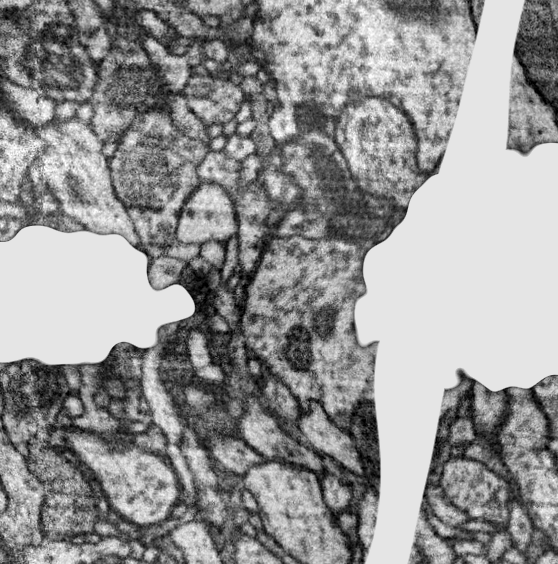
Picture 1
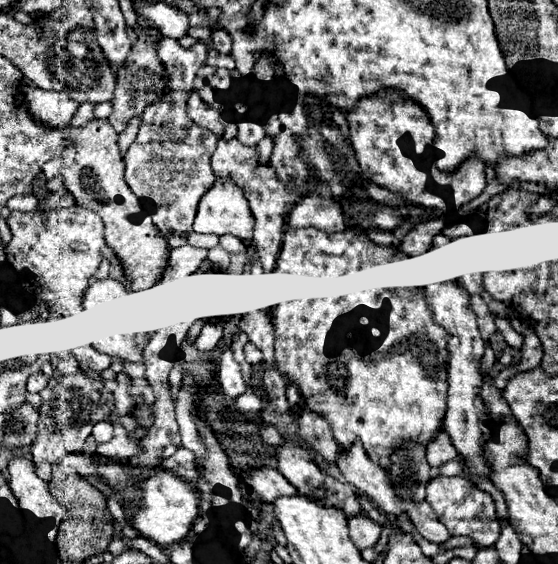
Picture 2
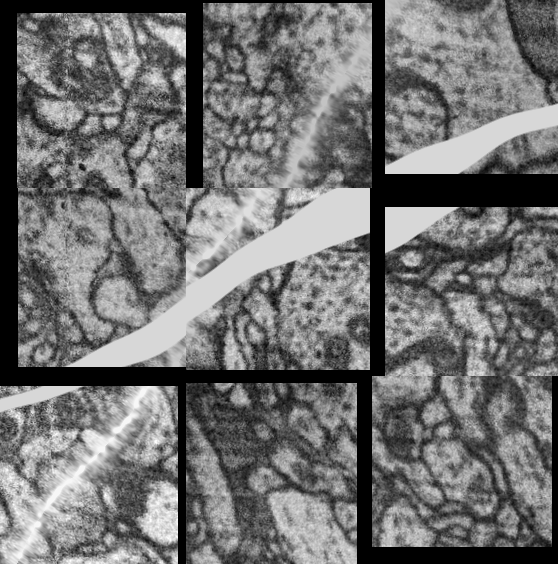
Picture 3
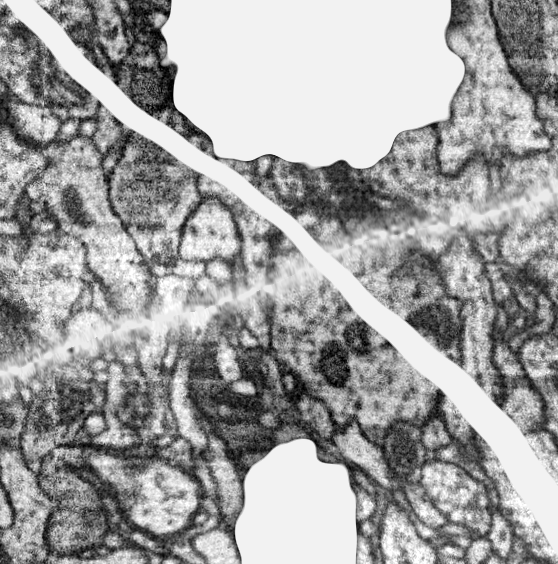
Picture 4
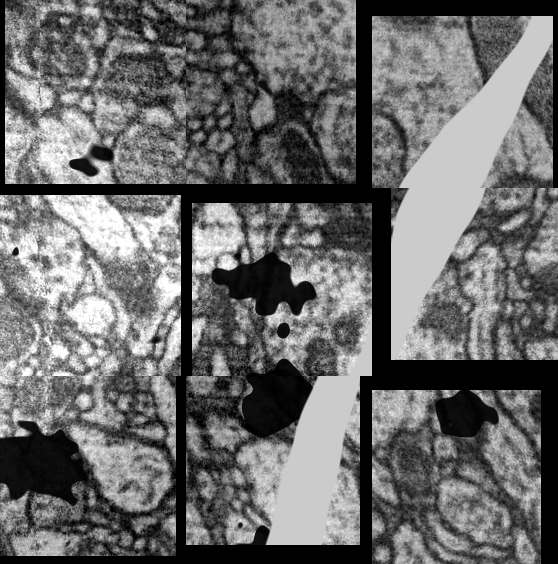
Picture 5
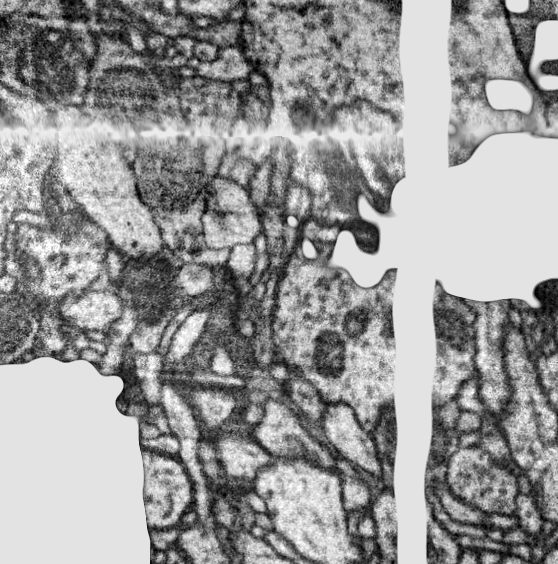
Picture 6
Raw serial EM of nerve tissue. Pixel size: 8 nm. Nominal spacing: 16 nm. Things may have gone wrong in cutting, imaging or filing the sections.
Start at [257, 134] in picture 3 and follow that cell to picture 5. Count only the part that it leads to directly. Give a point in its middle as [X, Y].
[220, 142]

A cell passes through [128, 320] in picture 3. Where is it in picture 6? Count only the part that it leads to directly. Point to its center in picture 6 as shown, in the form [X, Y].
[93, 311]

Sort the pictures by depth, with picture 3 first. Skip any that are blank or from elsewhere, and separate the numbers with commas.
3, 2, 4, 1, 5, 6

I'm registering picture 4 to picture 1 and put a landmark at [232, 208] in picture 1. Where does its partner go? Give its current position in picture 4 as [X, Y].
[233, 221]

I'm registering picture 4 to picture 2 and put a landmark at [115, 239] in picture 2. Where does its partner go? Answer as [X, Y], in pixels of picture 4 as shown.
[98, 266]

